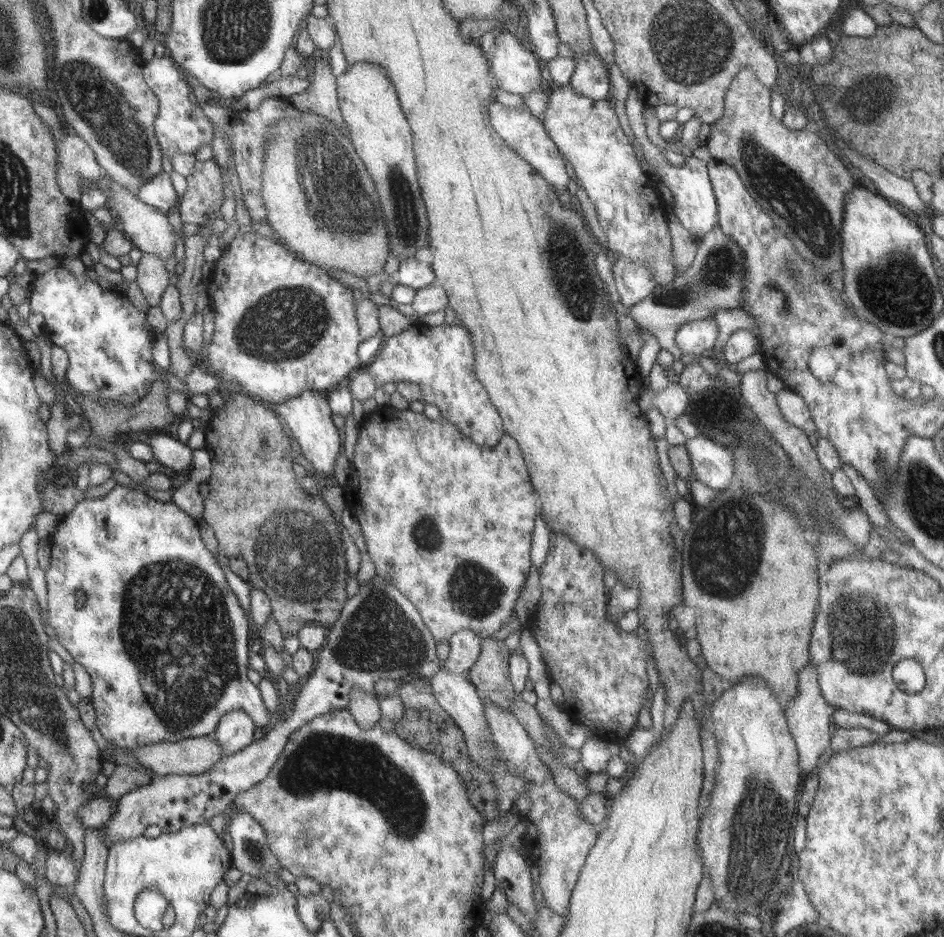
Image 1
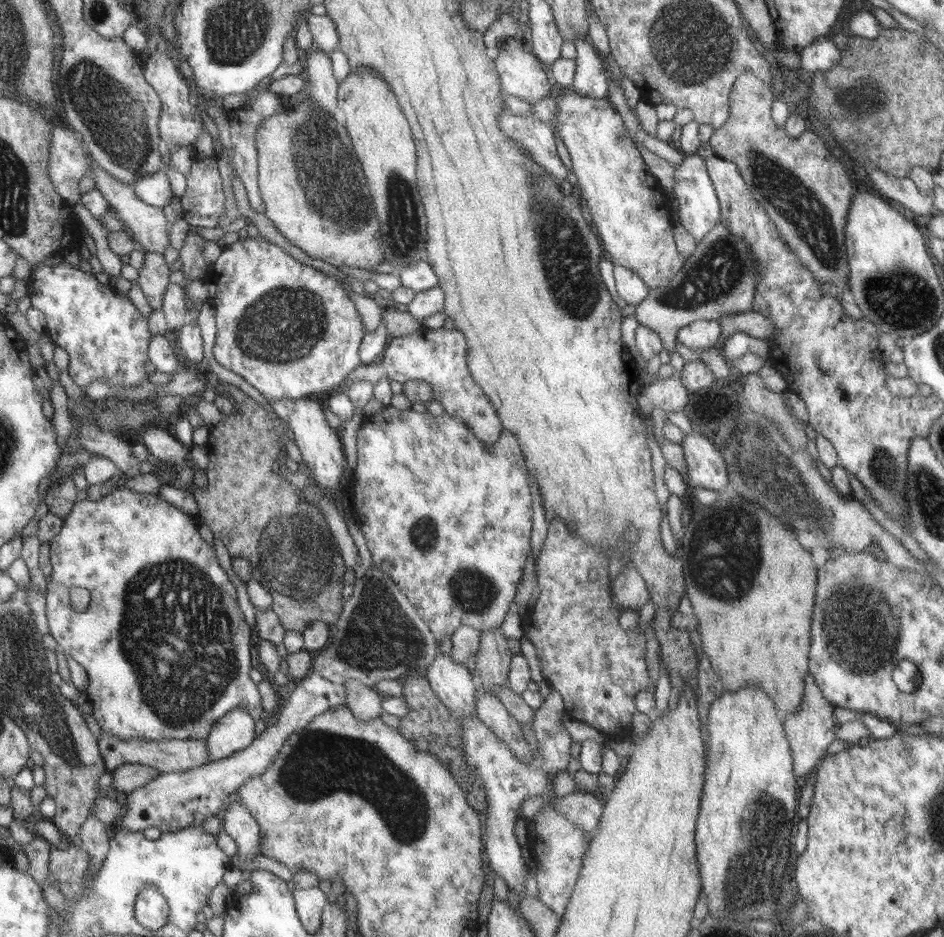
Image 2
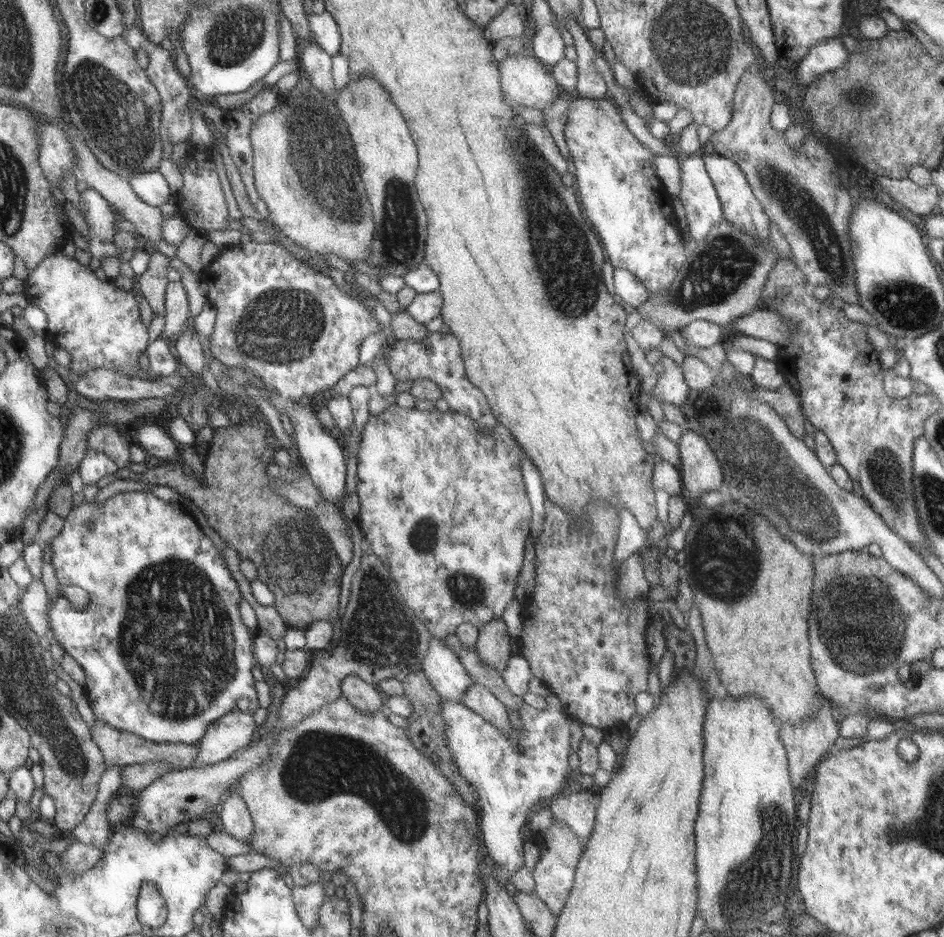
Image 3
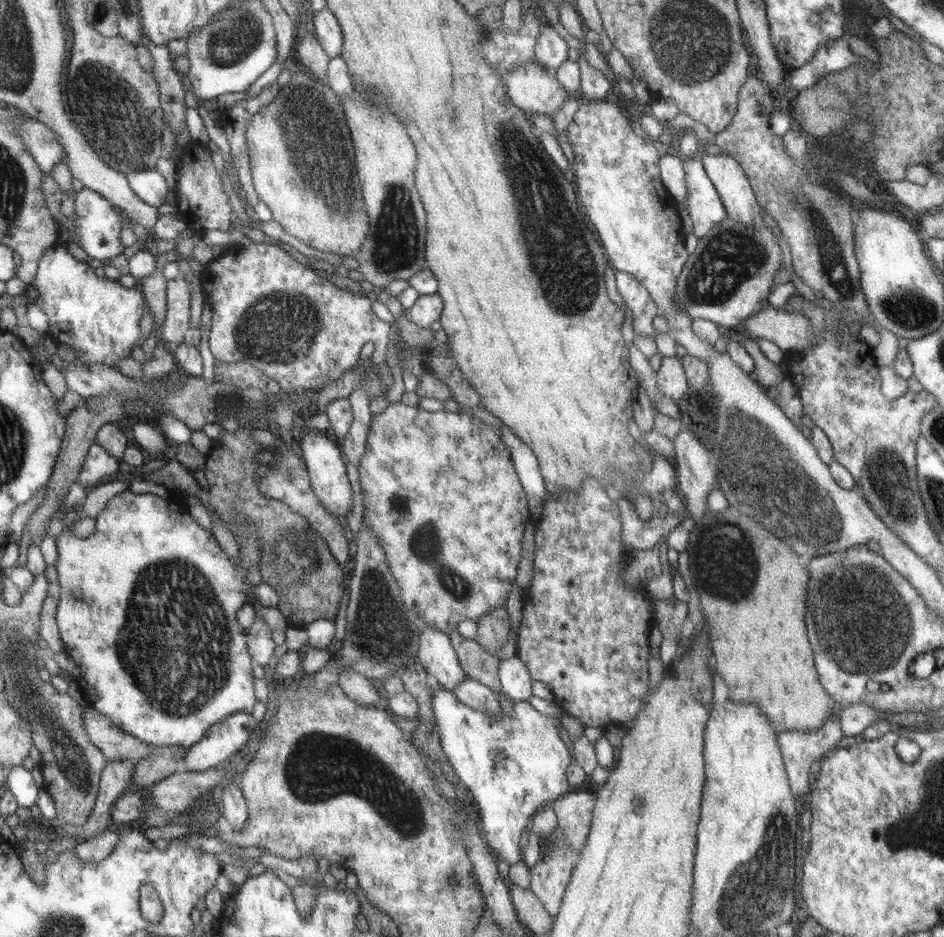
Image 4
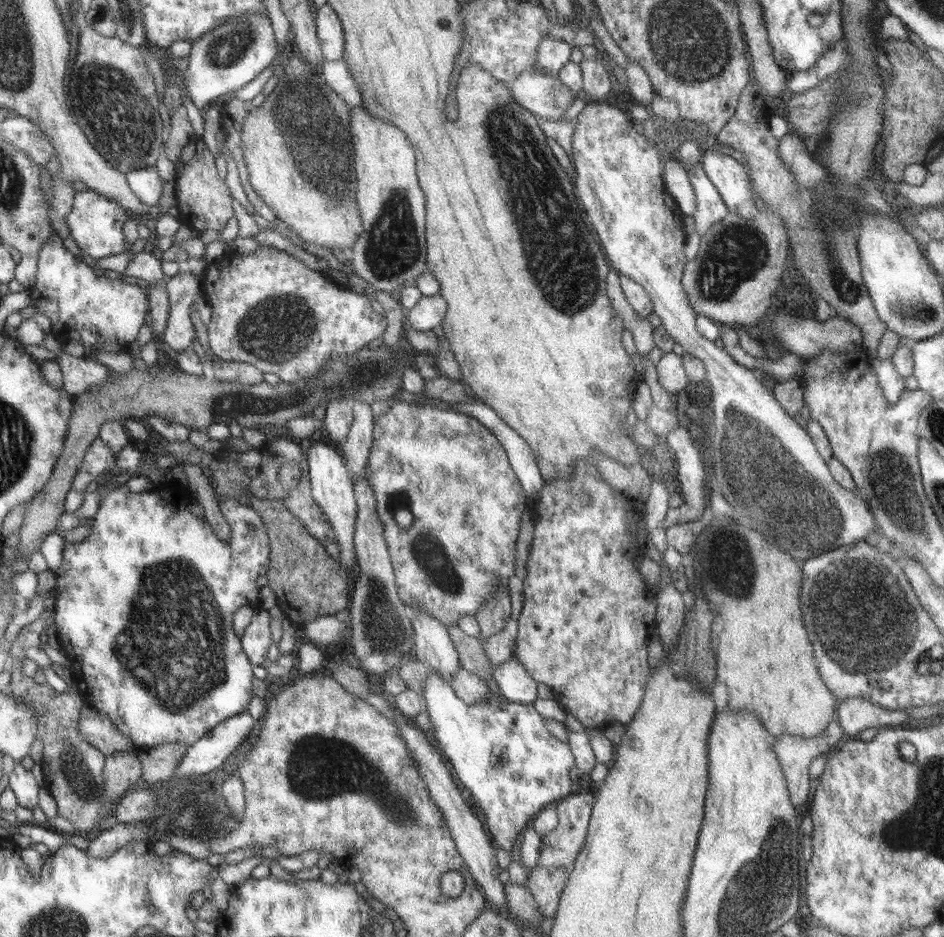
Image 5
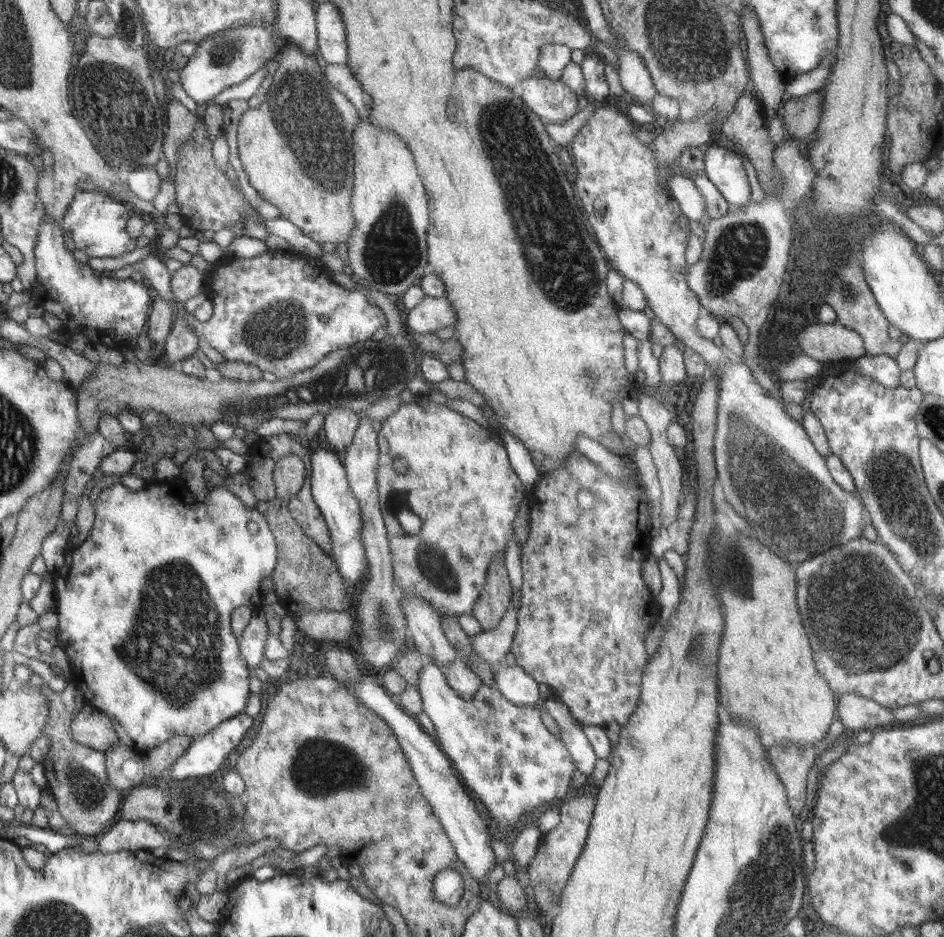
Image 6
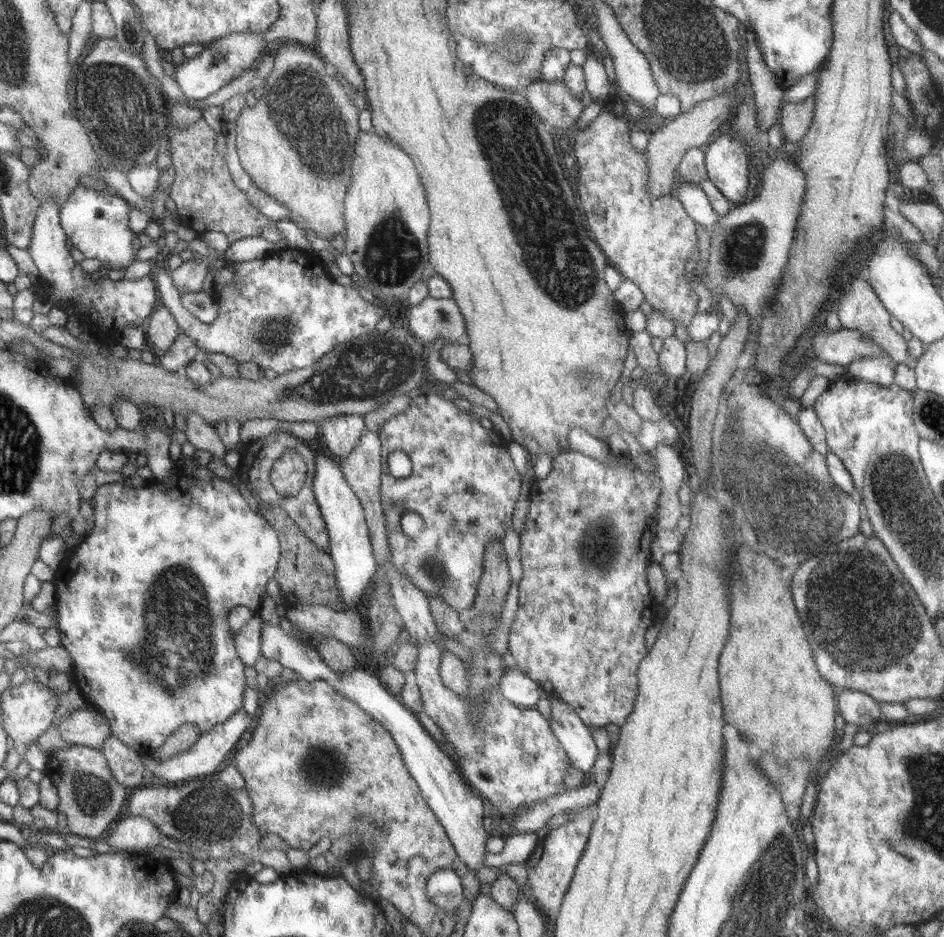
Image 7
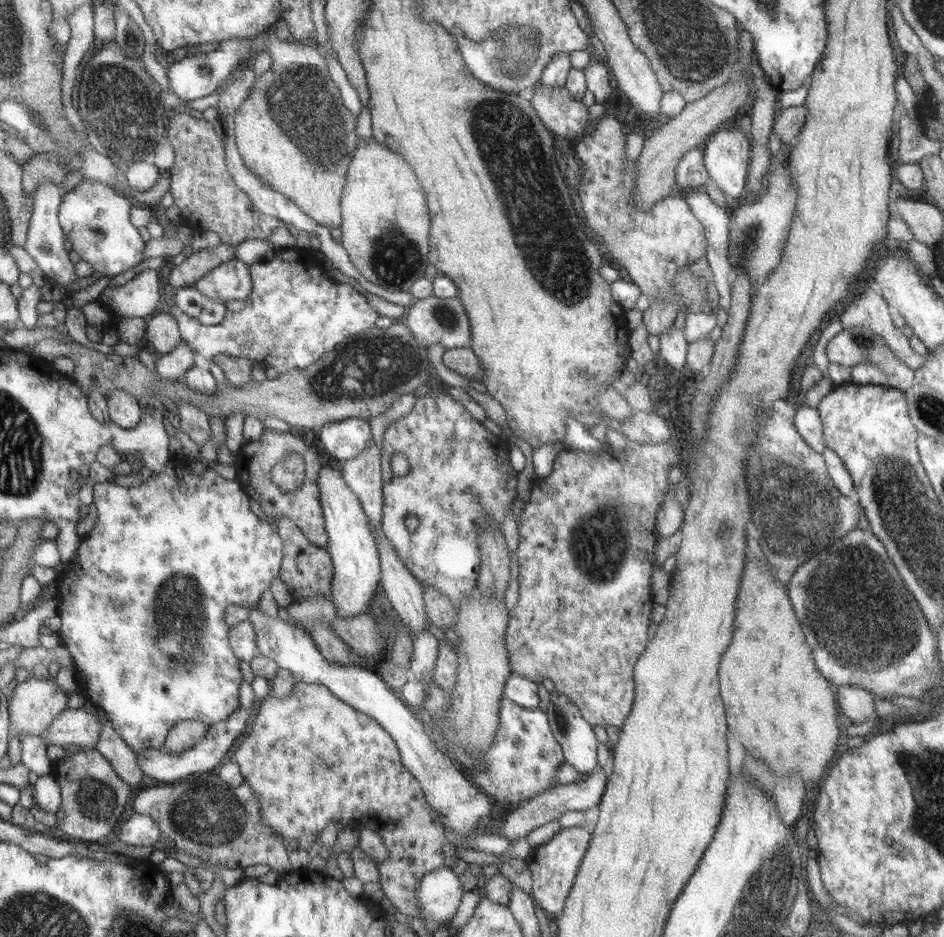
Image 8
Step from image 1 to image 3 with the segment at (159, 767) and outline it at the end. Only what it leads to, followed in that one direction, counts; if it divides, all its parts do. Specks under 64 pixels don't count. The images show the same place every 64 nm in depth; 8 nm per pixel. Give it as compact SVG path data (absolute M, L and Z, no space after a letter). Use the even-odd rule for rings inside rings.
M96 720L92 726L92 732L95 734L95 740L99 743L100 748L107 757L108 767L122 765L130 766L142 764L148 761L168 761L172 763L172 770L187 769L193 765L196 759L197 744L186 744L186 742L150 742L140 738L140 736L118 731L110 723Z

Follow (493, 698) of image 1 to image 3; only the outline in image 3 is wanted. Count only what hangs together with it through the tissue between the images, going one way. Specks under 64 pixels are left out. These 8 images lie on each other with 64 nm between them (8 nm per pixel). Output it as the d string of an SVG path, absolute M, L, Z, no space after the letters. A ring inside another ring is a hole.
M502 617L492 619L492 622L483 624L479 628L478 640L475 647L480 659L488 665L492 665L498 673L502 674L504 667L508 666L511 658L510 635L508 626Z

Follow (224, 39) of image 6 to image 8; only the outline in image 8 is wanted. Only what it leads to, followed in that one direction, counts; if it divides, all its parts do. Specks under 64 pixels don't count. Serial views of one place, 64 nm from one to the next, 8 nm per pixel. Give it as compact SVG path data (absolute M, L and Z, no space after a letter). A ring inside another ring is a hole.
M253 38L222 40L219 50L187 54L184 60L180 60L172 66L174 72L166 72L168 75L168 84L170 85L170 93L176 94L180 100L198 100L198 98L204 98L204 96L210 96L212 92L216 92L216 88L224 80L228 80L232 76L232 70L238 64L242 64L244 58L248 58L252 54L252 50L246 48L248 39Z

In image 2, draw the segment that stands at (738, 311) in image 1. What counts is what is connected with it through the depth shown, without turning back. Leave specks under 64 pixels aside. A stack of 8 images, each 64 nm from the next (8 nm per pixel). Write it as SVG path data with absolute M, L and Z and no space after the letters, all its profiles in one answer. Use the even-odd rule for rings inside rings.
M752 310L724 316L719 323L724 337L732 336L737 332L744 332L754 338L770 341L774 336L774 332L776 332L776 325L770 317Z

